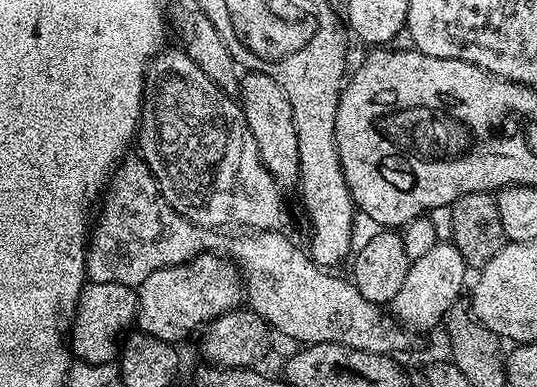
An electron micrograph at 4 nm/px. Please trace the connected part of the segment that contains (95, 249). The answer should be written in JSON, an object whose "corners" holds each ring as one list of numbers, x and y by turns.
{"corners":[[126,156,121,159,104,191,99,213,92,223,85,251,85,272,89,282,114,282,136,288,151,276,151,272,190,262,206,252,224,251,225,236,179,216,179,212,175,212,175,208,171,208,169,201,161,195,144,158]]}

